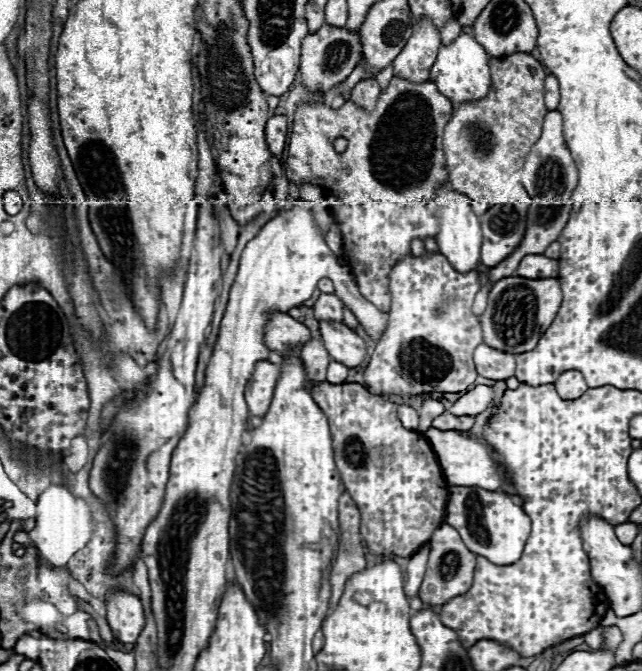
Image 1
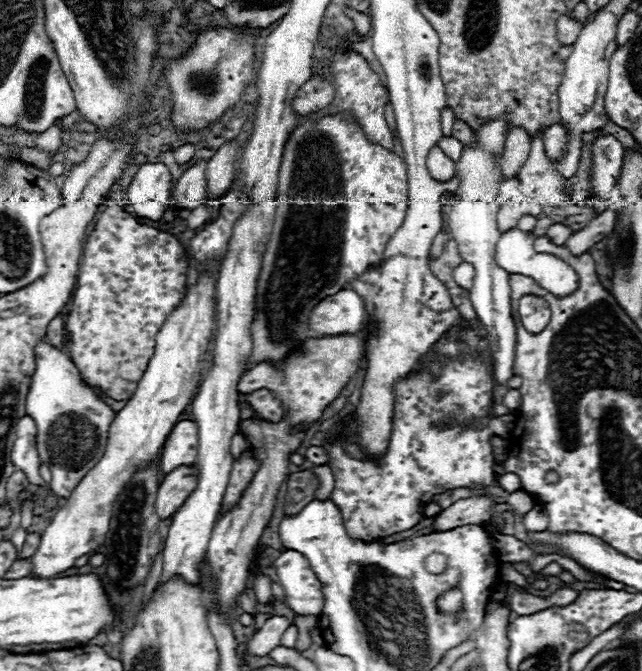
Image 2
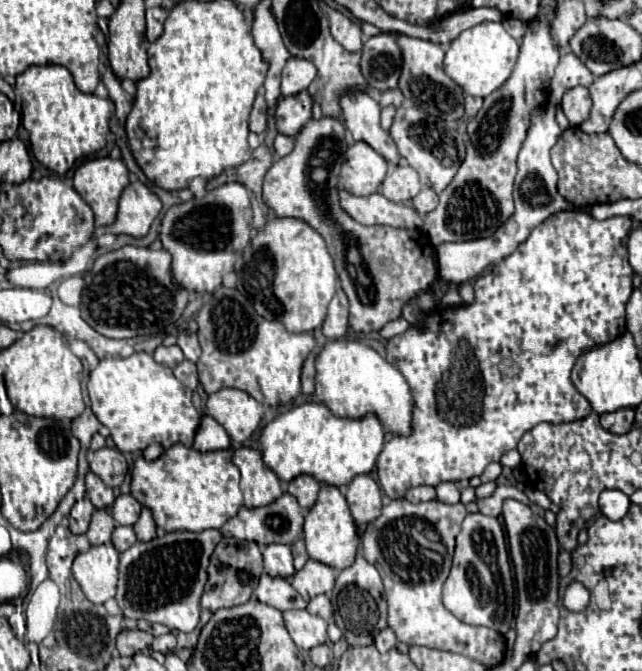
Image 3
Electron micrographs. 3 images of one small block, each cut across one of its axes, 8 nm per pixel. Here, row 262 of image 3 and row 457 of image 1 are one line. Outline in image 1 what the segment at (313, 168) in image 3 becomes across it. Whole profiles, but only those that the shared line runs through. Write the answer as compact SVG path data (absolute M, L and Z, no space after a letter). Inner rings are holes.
M320 382L312 388L312 396L330 420L334 463L336 470L337 466L340 470L340 478L346 486L346 492L352 496L352 500L356 502L362 514L362 524L360 524L362 540L368 544L370 552L374 554L382 554L382 556L396 554L402 558L414 556L424 544L430 542L434 530L444 522L446 502L450 496L448 490L450 486L446 478L442 478L442 468L438 466L438 460L430 450L430 442L426 442L424 434L406 430L400 424L394 402L388 402L378 394L370 394L362 384Z

